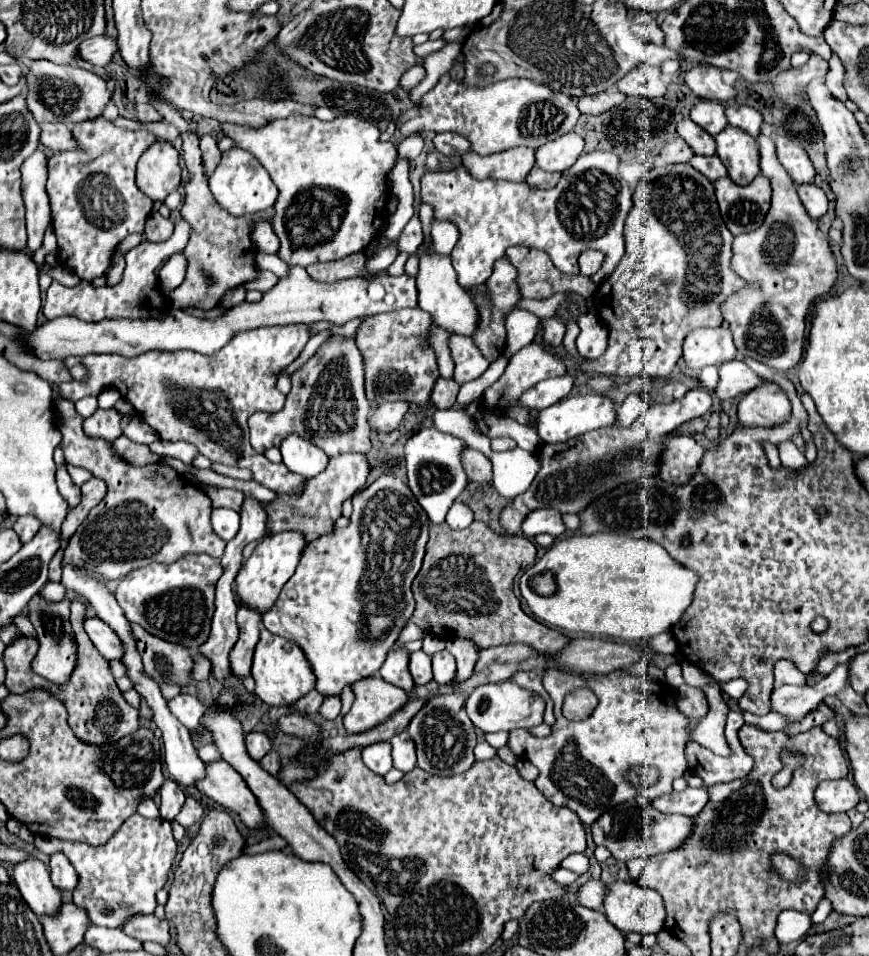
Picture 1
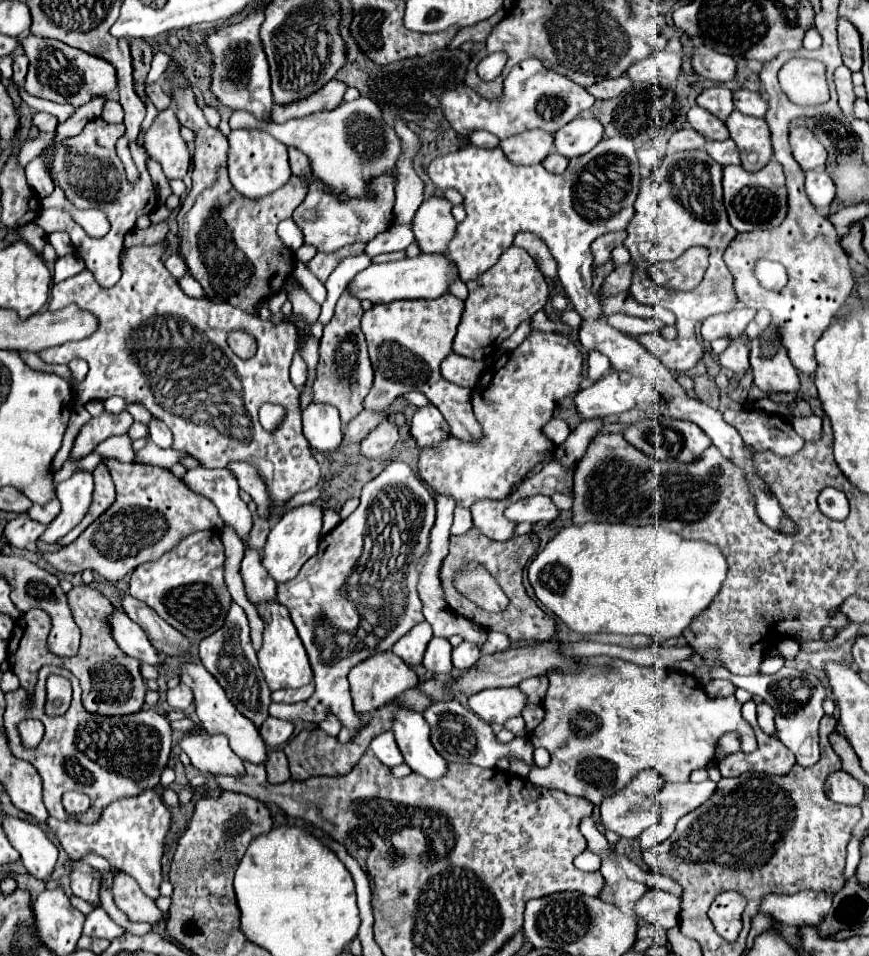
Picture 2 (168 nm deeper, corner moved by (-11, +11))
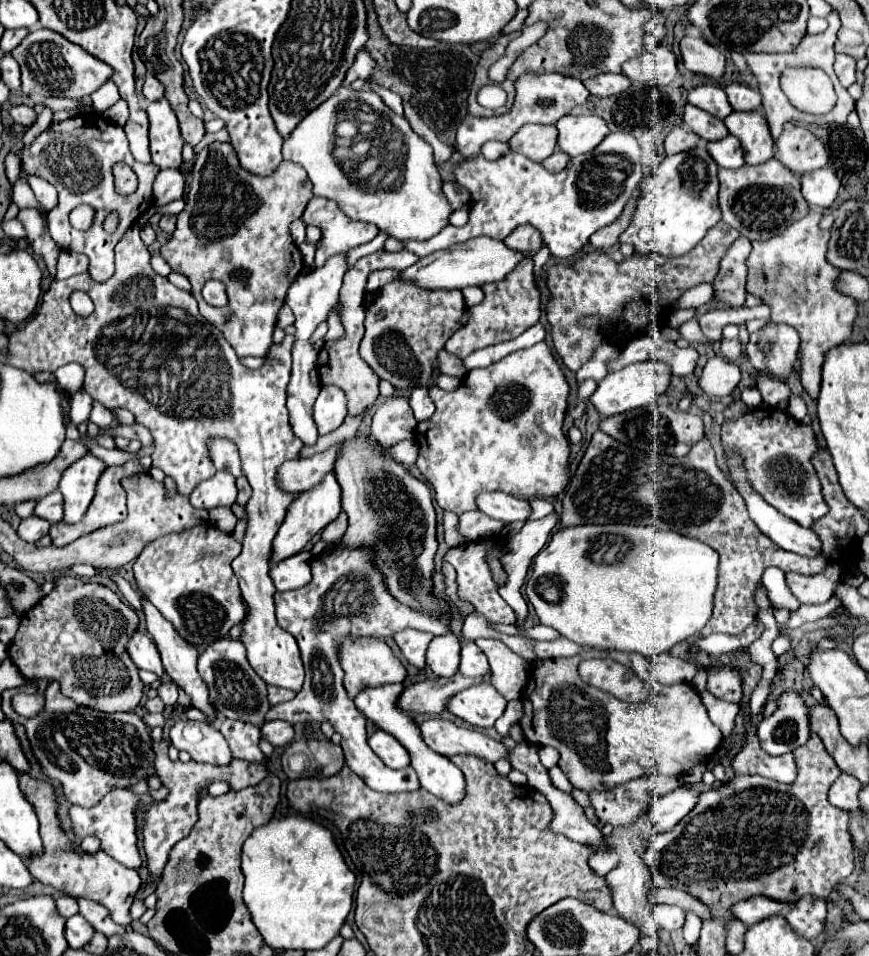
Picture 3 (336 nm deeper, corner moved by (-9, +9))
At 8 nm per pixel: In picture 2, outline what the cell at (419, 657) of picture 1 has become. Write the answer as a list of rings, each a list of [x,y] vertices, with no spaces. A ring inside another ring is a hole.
[[[433,637],[425,657],[423,657],[423,665],[425,669],[429,669],[431,673],[451,673],[453,665],[451,665],[451,643],[443,637]]]

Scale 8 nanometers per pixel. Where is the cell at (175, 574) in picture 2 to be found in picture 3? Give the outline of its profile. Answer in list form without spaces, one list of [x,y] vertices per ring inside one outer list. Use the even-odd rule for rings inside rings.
[[[211,523],[159,537],[149,543],[133,563],[137,591],[173,623],[185,641],[191,645],[209,645],[245,617],[237,577],[231,569],[239,553],[241,543]]]

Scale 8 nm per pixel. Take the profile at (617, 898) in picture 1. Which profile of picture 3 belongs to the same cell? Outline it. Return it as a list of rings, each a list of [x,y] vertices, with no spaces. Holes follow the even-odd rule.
[[[653,905],[653,911],[655,911],[655,919],[659,921],[659,925],[665,929],[665,931],[677,931],[683,927],[683,921],[685,921],[685,915],[683,915],[683,909],[681,907],[675,907],[675,905]]]

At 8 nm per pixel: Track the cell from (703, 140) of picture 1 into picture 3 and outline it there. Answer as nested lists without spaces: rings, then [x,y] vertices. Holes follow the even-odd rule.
[[[691,103],[685,105],[685,113],[683,113],[683,121],[689,125],[689,129],[693,133],[697,133],[701,139],[705,141],[717,141],[727,137],[727,127],[723,125],[721,119],[709,115],[707,111],[693,107]]]

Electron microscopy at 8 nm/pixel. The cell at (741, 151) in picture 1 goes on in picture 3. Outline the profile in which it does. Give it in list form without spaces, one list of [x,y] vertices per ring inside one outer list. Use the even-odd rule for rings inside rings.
[[[733,111],[723,123],[729,129],[729,133],[741,141],[747,165],[761,165],[775,155],[773,153],[775,143],[769,135],[769,127],[761,111],[749,113]]]

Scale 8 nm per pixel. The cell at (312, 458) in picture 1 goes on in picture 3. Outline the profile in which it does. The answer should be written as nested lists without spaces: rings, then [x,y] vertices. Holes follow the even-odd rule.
[[[333,385],[321,387],[321,393],[313,405],[313,421],[317,425],[319,435],[327,435],[343,423],[343,419],[347,417],[345,403],[347,401],[341,389]]]

